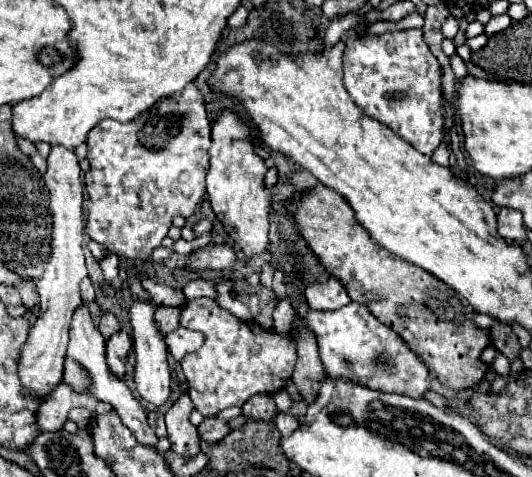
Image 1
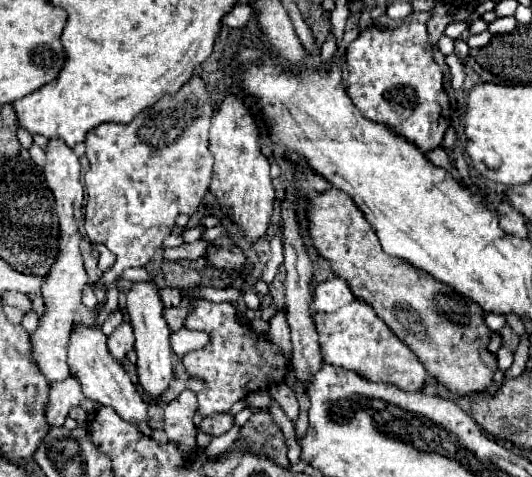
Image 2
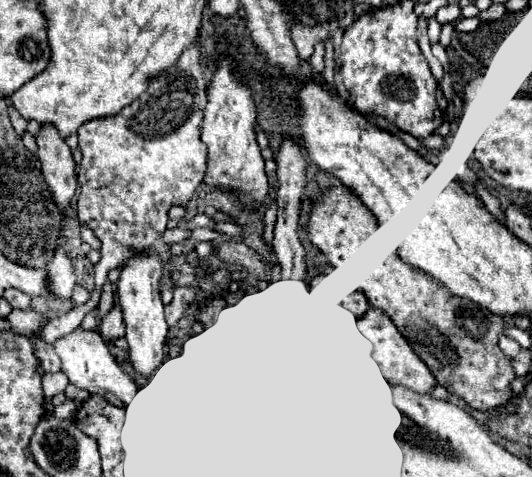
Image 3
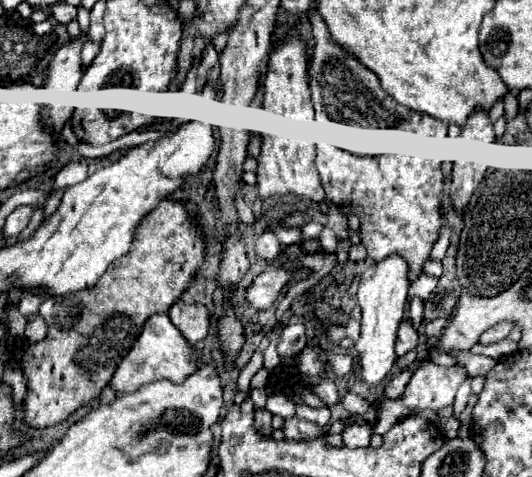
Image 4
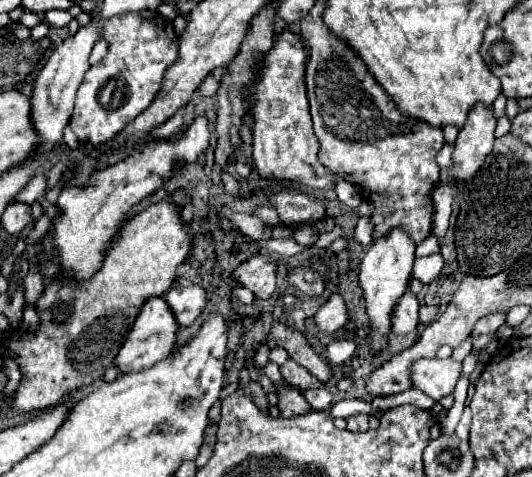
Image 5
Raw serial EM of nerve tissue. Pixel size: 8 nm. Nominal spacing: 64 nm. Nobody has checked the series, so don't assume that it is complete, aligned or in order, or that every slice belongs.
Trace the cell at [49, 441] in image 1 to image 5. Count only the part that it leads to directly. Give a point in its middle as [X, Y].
[447, 462]

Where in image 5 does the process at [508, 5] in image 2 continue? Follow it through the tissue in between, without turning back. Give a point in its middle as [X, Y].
[7, 3]

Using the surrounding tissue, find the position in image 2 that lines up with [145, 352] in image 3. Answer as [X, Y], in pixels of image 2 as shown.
[155, 360]

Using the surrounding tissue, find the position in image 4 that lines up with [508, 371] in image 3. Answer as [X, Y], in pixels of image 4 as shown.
[36, 369]

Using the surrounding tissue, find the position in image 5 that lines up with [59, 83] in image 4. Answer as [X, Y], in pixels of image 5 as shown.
[59, 89]

